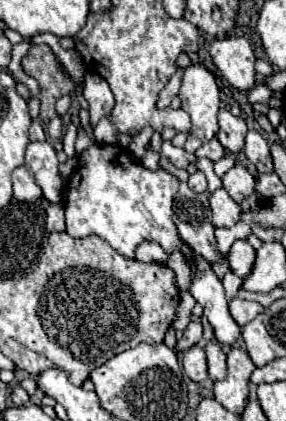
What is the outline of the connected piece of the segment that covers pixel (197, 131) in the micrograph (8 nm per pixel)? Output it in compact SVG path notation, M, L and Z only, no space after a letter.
M188 65L182 75L178 97L182 101L182 109L192 119L192 129L184 149L194 153L218 133L216 113L220 109L220 91L214 75L202 65Z

